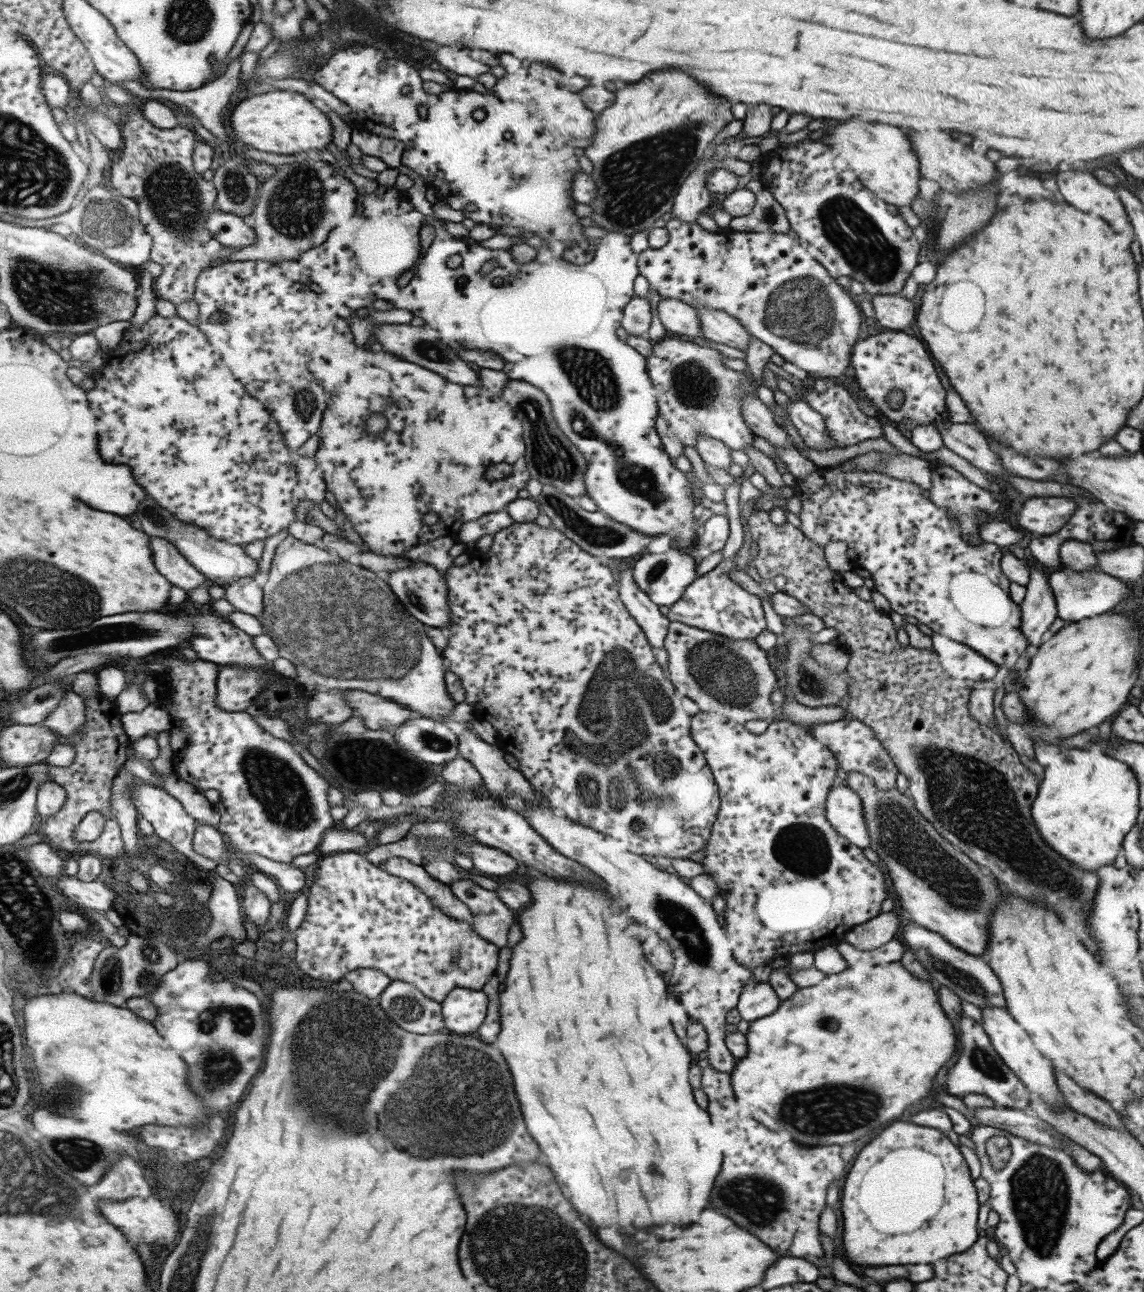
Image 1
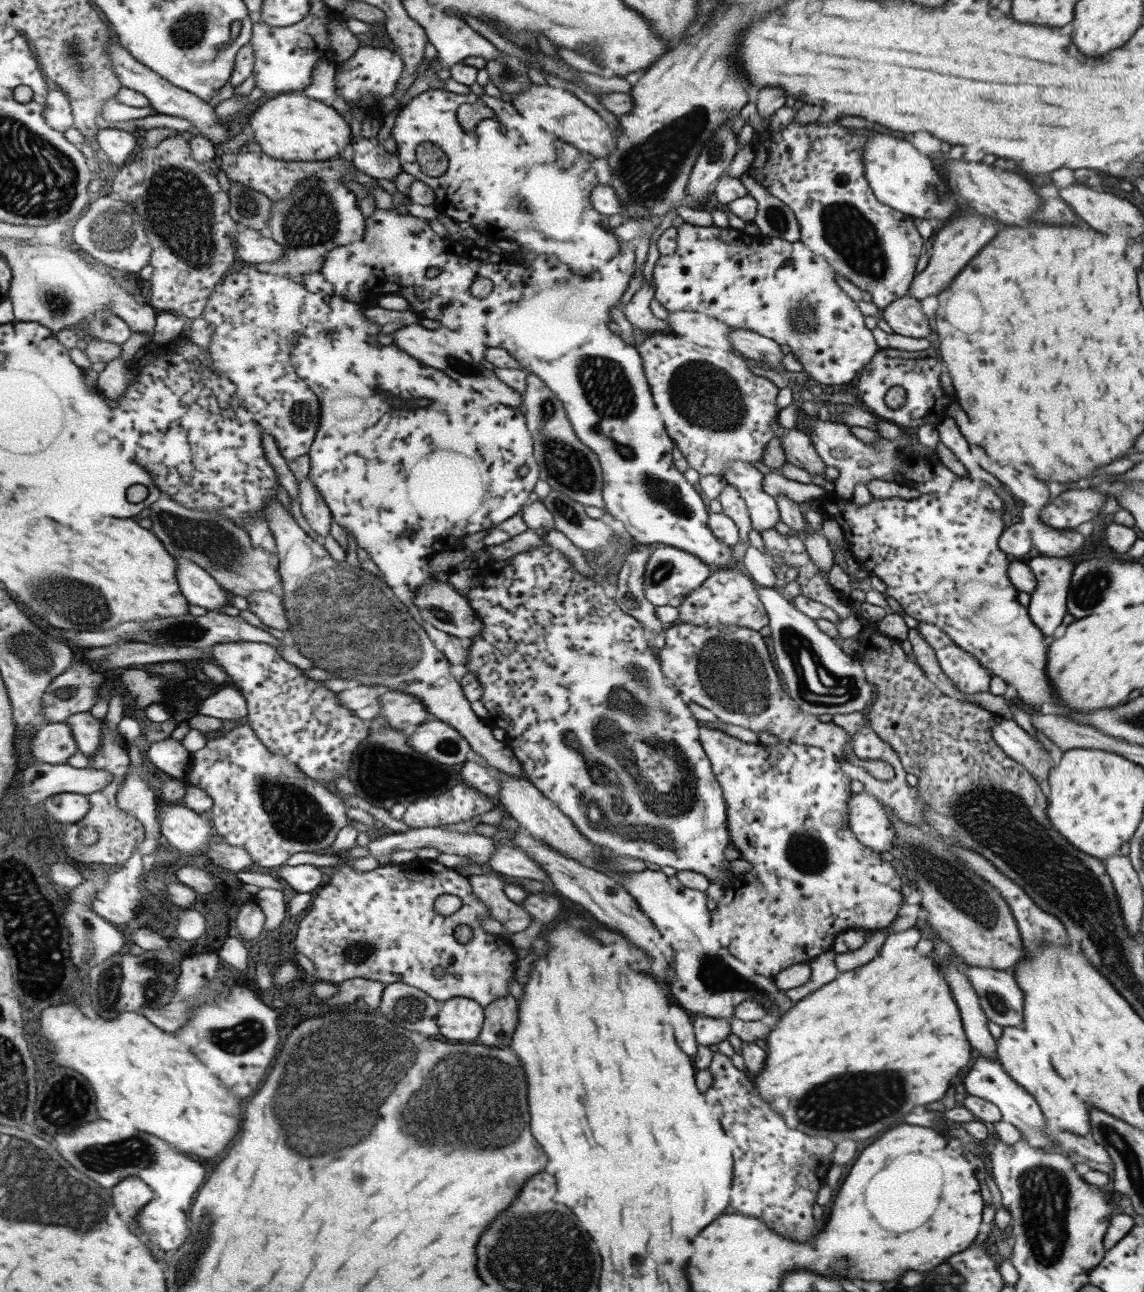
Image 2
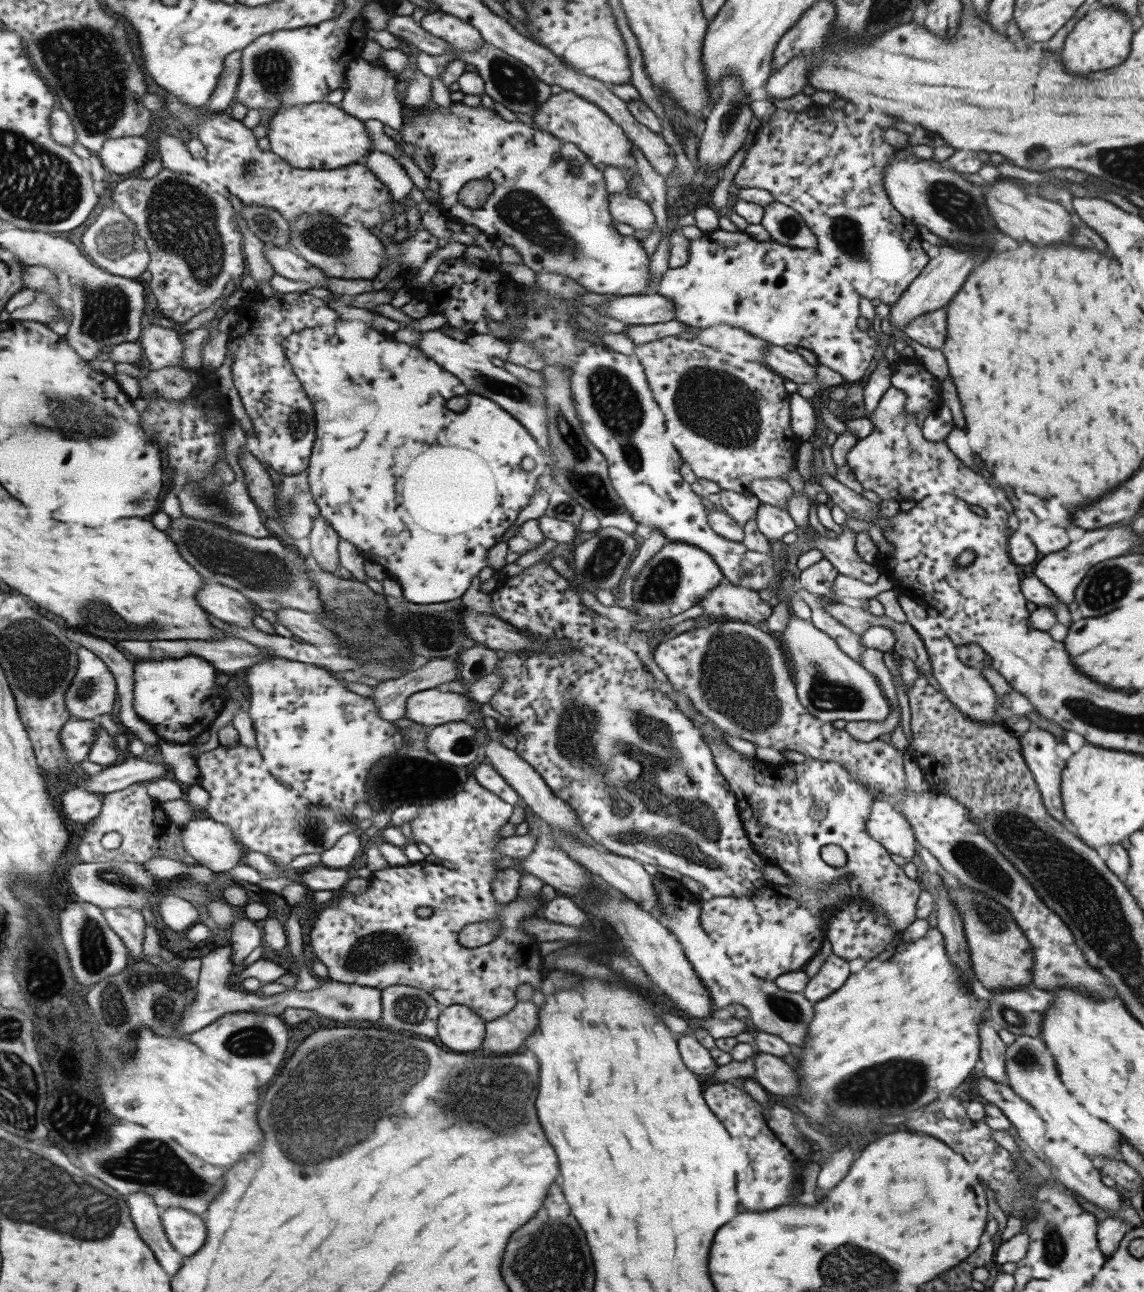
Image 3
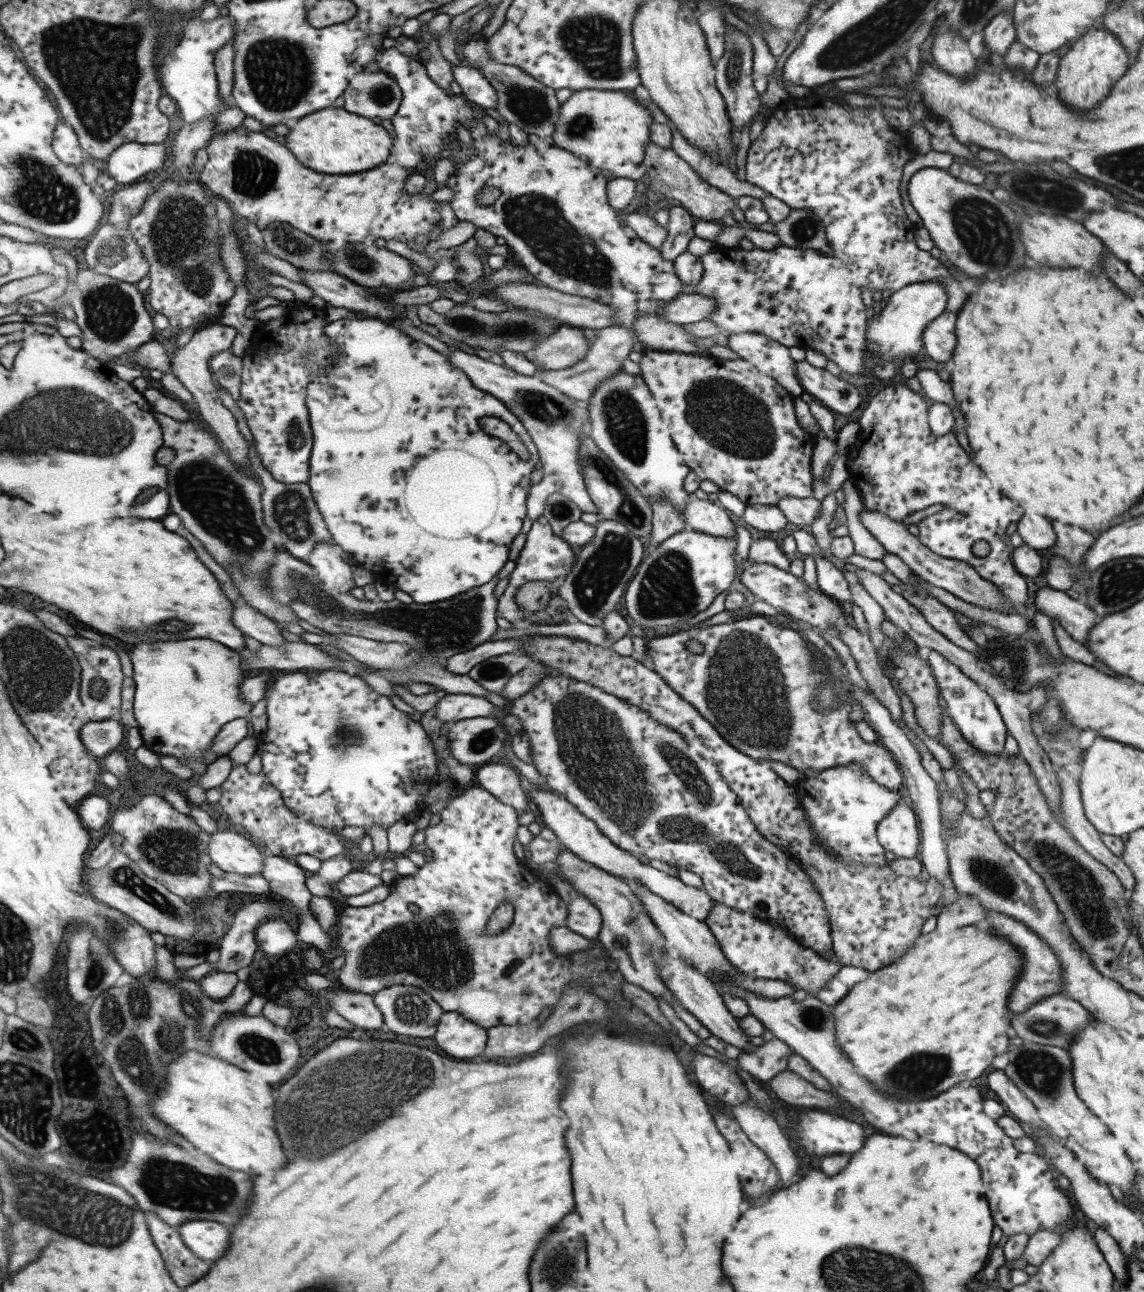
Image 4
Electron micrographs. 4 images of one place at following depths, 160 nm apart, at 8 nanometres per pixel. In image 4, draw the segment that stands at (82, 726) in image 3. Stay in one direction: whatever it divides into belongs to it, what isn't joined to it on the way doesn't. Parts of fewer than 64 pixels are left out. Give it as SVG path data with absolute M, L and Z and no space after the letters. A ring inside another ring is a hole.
M119 719L89 721L81 732L88 751L102 758L107 753L120 750L126 742L123 740L121 723Z

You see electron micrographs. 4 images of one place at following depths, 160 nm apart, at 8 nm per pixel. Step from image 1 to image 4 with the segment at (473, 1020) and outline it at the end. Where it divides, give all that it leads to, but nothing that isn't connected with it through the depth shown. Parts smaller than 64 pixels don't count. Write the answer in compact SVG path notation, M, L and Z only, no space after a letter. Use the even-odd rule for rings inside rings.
M445 1011L433 1038L453 1058L475 1058L486 1052L489 1042L488 1029L453 1011Z

